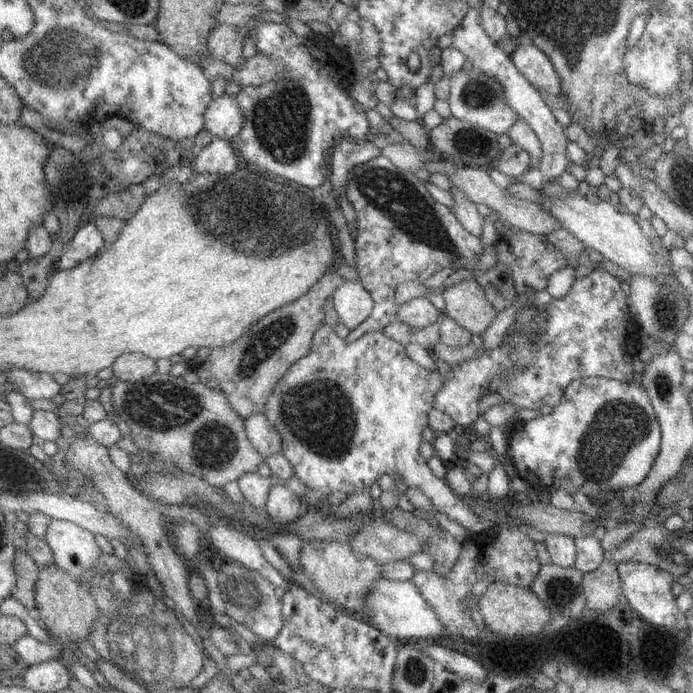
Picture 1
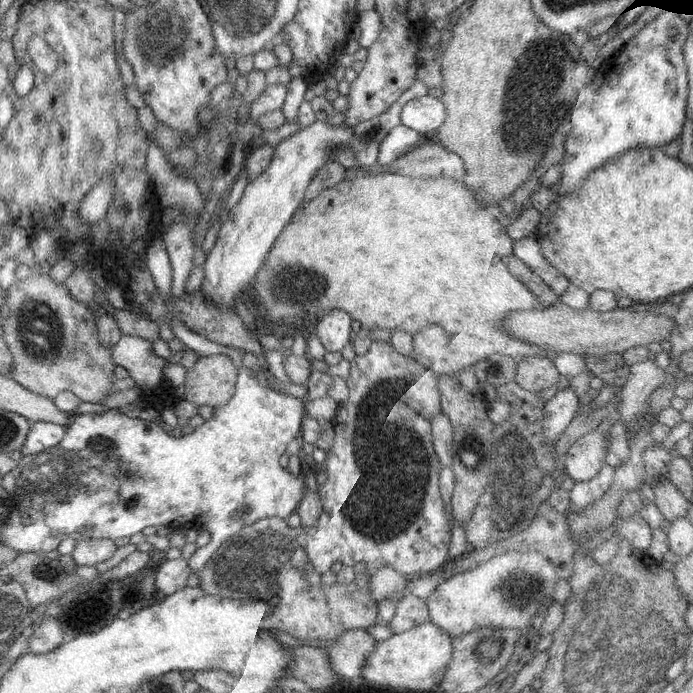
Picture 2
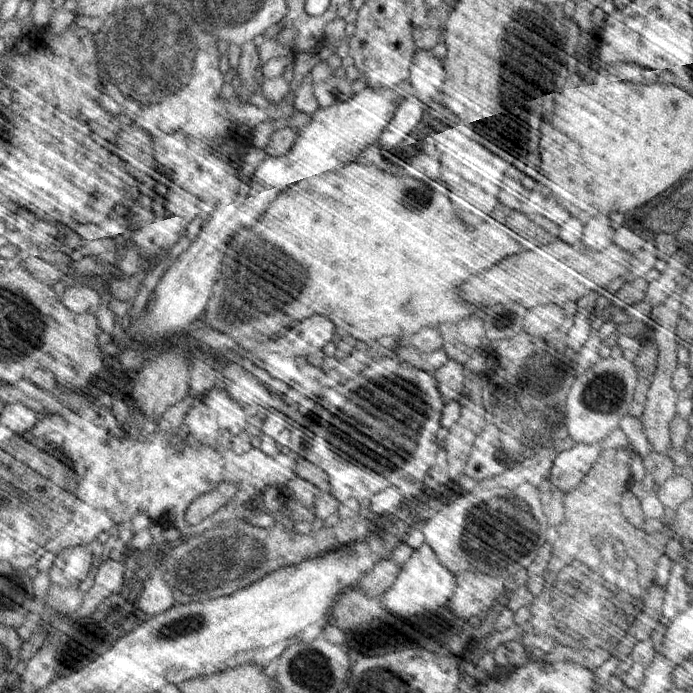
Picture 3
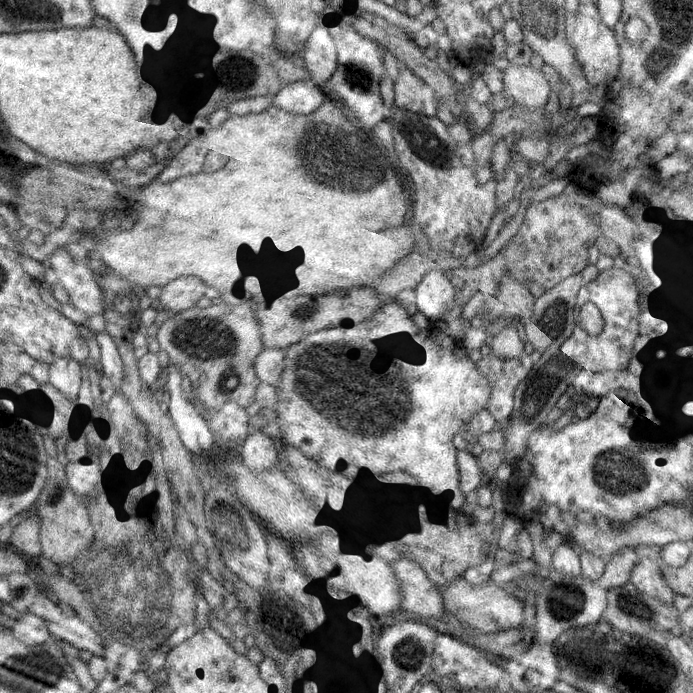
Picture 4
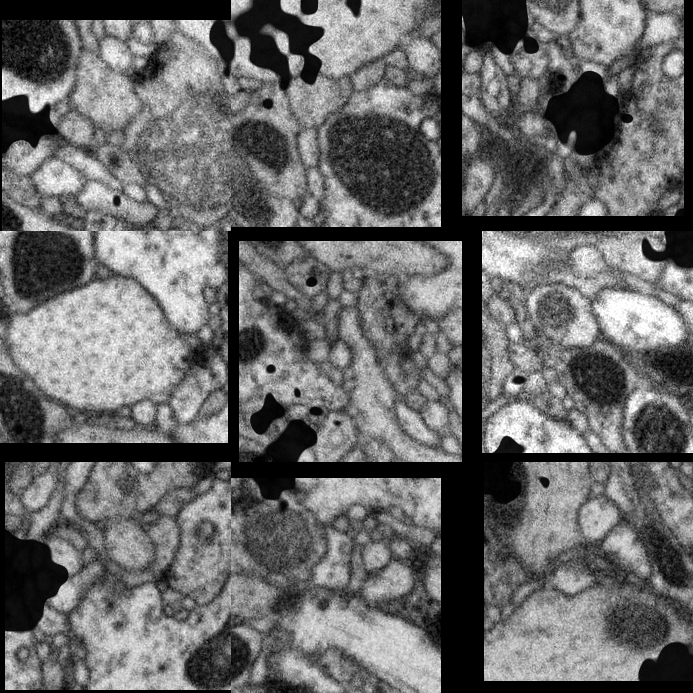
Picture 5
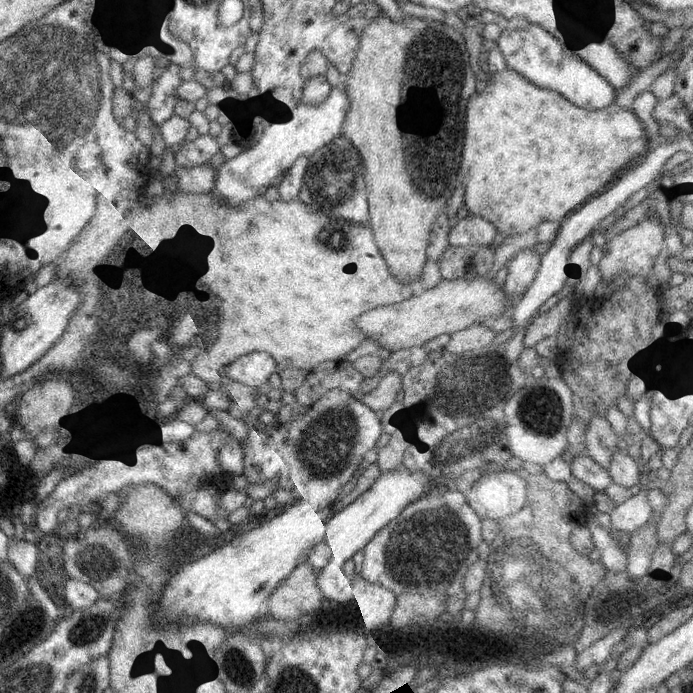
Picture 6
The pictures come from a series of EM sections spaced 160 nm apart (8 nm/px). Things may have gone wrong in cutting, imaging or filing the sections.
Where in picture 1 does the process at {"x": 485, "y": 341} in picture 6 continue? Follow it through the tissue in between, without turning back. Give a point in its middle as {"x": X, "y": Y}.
{"x": 132, "y": 367}

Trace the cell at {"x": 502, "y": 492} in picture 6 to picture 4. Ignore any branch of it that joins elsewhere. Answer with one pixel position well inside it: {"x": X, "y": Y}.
{"x": 112, "y": 365}

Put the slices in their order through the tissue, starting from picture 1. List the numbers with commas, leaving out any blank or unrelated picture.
1, 4, 5, 2, 3, 6

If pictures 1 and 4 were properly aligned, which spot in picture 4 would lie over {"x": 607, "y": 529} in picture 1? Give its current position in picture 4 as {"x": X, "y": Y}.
{"x": 621, "y": 541}

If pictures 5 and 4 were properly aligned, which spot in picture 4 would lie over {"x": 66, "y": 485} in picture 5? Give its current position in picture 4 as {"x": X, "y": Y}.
{"x": 484, "y": 255}

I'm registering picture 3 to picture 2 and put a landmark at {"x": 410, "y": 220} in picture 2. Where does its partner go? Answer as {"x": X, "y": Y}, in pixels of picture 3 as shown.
{"x": 405, "y": 218}

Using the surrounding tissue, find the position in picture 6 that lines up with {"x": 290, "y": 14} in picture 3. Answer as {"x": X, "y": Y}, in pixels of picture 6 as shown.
{"x": 181, "y": 55}

